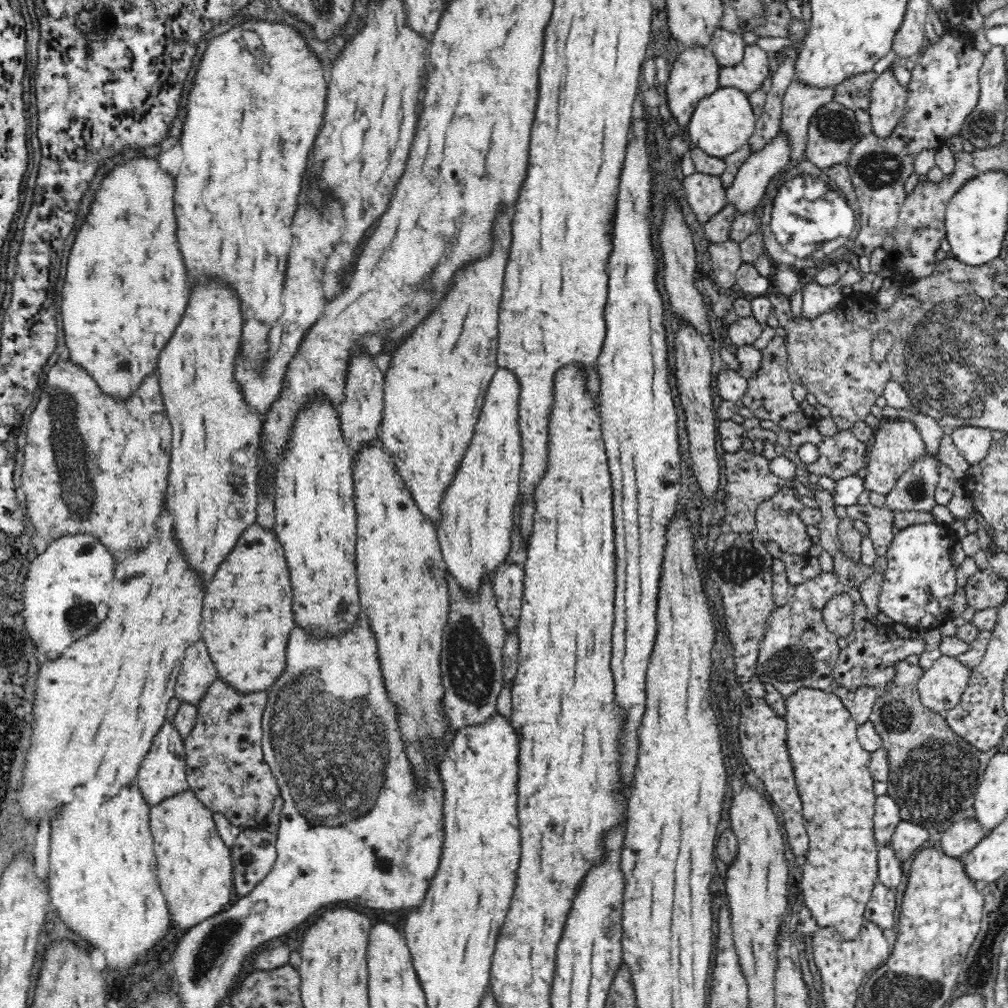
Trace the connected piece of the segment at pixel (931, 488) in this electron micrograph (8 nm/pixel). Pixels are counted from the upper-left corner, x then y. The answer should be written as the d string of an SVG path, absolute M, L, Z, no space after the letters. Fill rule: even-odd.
M924 453L885 495L886 509L932 511L937 505L935 490L938 482L938 461L932 453Z

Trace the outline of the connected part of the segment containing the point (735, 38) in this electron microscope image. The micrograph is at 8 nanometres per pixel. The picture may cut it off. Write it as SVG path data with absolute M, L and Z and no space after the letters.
M718 28L714 31L708 47L717 63L723 67L738 64L742 60L746 45L742 35Z

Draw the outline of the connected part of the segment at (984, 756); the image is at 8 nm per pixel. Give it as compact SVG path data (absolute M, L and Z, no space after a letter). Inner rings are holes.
M900 660L895 669L894 680L881 691L873 712L869 716L888 755L890 772L886 794L894 798L902 821L922 825L932 833L942 832L954 822L964 819L964 812L972 812L975 790L983 778L986 765L995 755L996 748L980 752L956 735L948 726L943 713L934 713L922 706L917 688L918 681L924 674L922 667Z

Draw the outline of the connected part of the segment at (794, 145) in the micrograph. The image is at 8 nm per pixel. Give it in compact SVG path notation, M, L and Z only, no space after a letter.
M792 81L782 99L780 130L789 138L790 158L804 160L808 127L815 112L833 100L835 86L818 88Z

